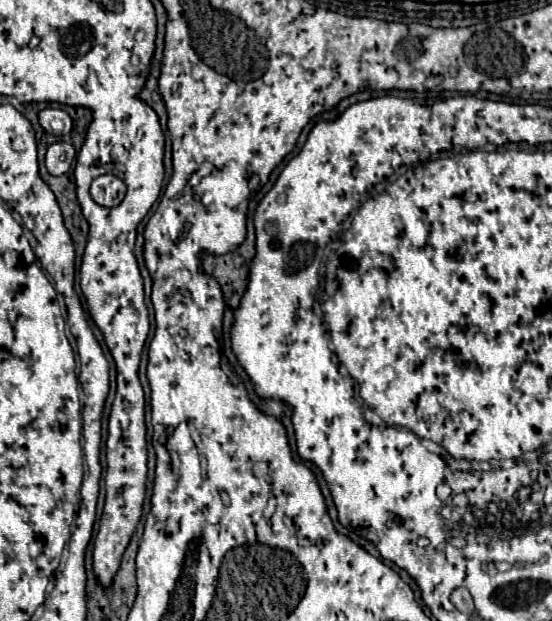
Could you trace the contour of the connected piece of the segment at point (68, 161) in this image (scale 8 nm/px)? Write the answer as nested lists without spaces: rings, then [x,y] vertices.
[[[58,141],[58,143],[50,145],[48,153],[46,153],[46,169],[48,169],[48,173],[50,175],[64,175],[72,167],[74,157],[76,157],[76,151],[74,151],[72,143]]]

